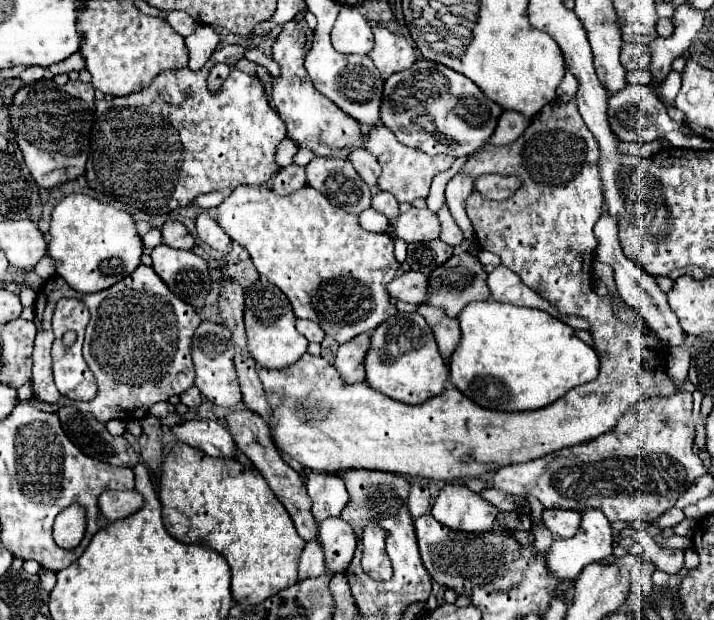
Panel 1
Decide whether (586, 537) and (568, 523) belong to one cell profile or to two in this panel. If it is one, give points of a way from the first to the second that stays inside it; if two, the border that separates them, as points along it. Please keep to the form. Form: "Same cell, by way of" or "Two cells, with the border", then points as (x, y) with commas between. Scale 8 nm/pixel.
Two cells, with the border (557, 538), (569, 539), (572, 538), (579, 531), (579, 526), (581, 525), (580, 511)

